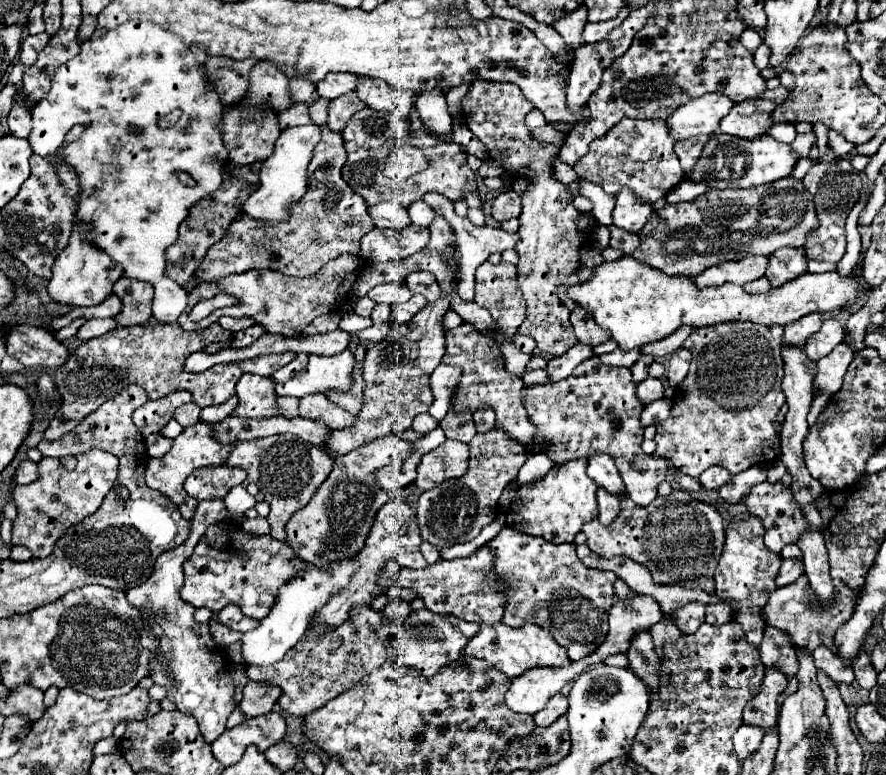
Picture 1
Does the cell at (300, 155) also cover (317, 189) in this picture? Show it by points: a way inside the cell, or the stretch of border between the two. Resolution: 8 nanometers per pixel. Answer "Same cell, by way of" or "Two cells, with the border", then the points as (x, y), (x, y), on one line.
Two cells, with the border (290, 218), (290, 208), (294, 202), (299, 202), (299, 199), (302, 199), (307, 190), (307, 167), (313, 158), (315, 147), (320, 141), (320, 126)

